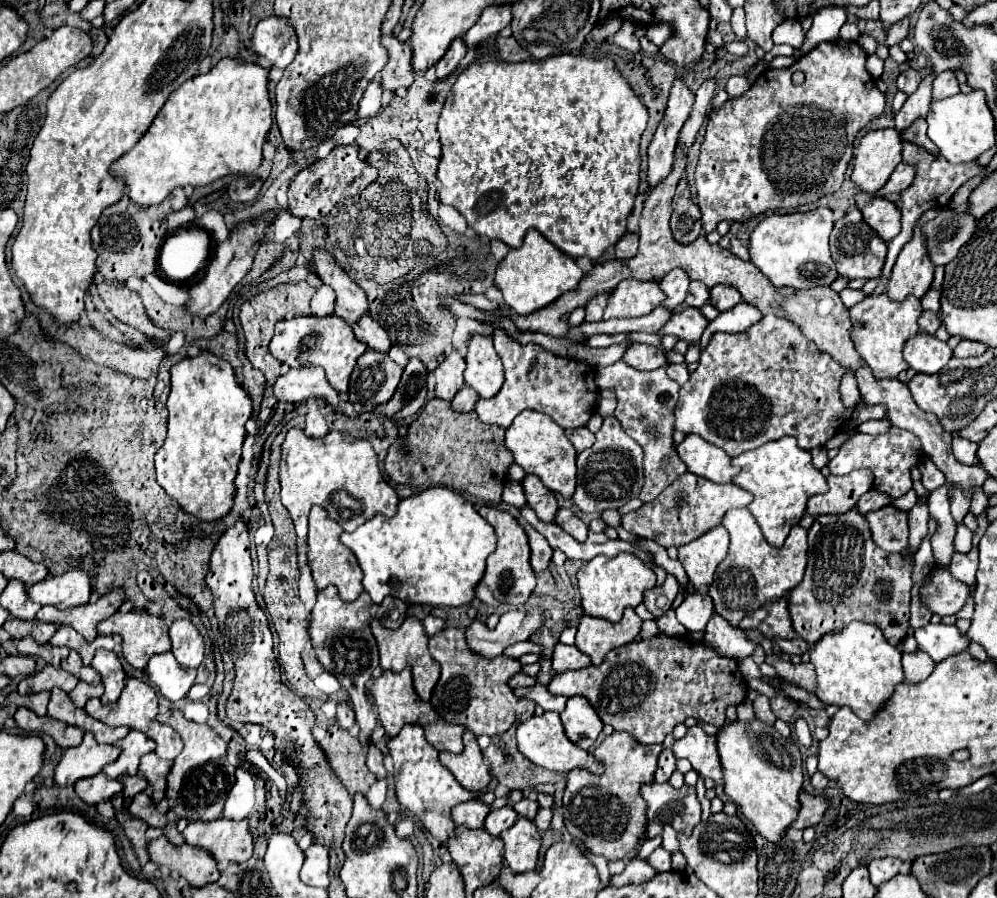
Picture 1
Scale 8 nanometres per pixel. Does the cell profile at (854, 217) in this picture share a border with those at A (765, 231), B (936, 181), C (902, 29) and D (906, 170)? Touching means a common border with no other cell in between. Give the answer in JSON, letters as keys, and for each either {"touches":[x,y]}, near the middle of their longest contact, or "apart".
{"A":{"touches":[829,249]},"B":{"touches":[884,260]},"C":"apart","D":"apart"}

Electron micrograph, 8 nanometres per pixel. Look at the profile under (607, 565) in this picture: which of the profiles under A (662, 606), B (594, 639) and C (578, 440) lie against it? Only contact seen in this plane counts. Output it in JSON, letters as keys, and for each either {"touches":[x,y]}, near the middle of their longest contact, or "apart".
{"A":{"touches":[645,591]},"B":{"touches":[607,619]},"C":"apart"}

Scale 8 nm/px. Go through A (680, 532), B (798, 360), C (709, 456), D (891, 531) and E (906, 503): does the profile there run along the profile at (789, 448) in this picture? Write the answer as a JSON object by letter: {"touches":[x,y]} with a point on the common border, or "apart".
{"A":{"touches":[745,489]},"B":{"touches":[771,441]},"C":{"touches":[734,466]},"D":"apart","E":"apart"}

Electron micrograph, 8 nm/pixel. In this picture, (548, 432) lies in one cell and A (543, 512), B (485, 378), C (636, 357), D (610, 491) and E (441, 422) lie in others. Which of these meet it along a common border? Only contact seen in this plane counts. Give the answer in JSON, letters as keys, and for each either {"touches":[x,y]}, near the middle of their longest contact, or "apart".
{"A":{"touches":[543,483]},"B":"apart","C":"apart","D":{"touches":[576,475]},"E":{"touches":[507,447]}}

